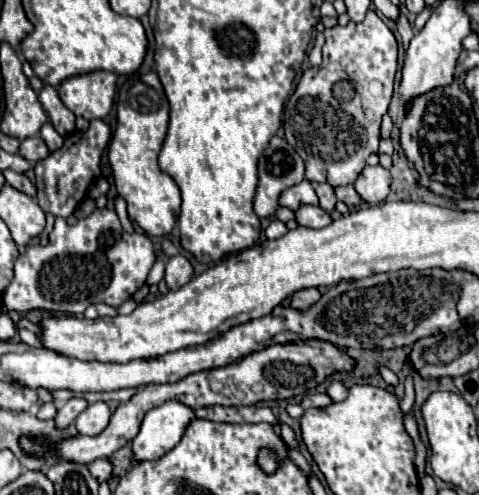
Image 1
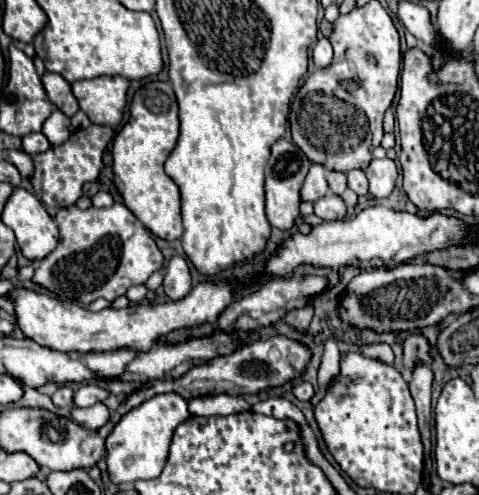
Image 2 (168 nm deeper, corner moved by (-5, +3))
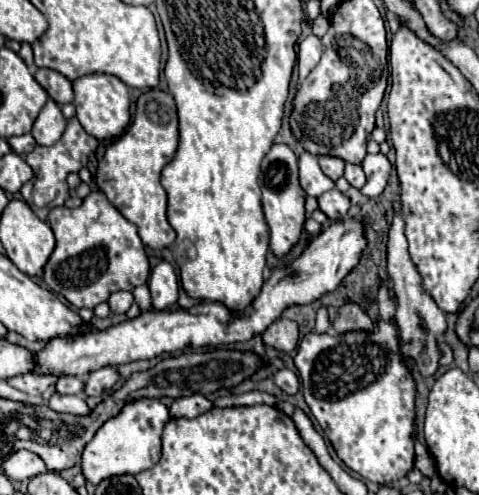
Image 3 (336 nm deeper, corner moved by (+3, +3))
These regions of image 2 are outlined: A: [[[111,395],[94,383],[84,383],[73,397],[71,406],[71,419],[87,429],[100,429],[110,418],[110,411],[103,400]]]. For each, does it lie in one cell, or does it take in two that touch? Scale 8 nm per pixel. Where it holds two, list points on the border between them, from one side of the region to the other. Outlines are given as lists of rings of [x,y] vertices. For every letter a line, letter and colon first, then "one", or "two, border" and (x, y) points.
A: two, border (102, 402), (99, 401), (83, 407), (73, 406)

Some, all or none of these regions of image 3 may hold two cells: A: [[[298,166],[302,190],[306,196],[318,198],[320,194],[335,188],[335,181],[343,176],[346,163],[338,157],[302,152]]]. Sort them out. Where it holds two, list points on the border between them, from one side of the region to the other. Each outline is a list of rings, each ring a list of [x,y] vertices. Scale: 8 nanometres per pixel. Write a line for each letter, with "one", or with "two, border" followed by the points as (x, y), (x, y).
A: two, border (317, 156), (319, 168), (334, 181)

